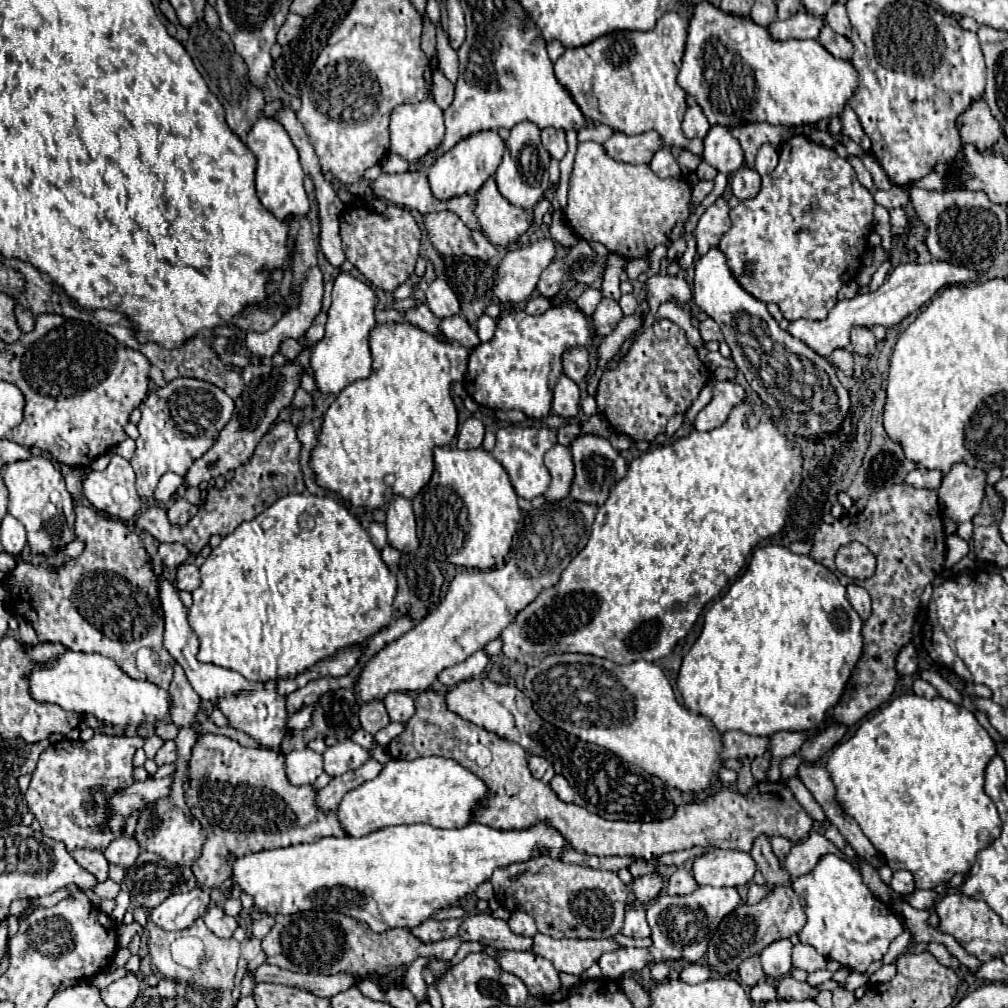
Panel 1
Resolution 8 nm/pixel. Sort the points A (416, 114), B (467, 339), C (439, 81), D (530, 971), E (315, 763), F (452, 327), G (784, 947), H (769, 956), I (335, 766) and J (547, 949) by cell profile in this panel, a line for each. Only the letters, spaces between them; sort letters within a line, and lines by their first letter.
A
B F
C
D
E
G H
I
J

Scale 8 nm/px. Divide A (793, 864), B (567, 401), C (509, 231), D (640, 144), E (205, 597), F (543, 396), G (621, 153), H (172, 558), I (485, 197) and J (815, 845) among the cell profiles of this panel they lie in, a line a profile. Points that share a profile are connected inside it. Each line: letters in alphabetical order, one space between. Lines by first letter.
A J
B
C I
D G
E
F
H

